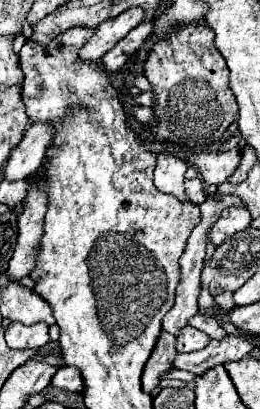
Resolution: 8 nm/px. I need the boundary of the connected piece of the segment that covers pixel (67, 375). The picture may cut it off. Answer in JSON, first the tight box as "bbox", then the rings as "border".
{"bbox":[51,366,83,392],"border":[[[71,366],[59,368],[57,374],[53,376],[51,384],[57,388],[63,388],[63,390],[69,390],[69,392],[83,392],[83,378],[81,378],[79,370],[75,370]]]}

